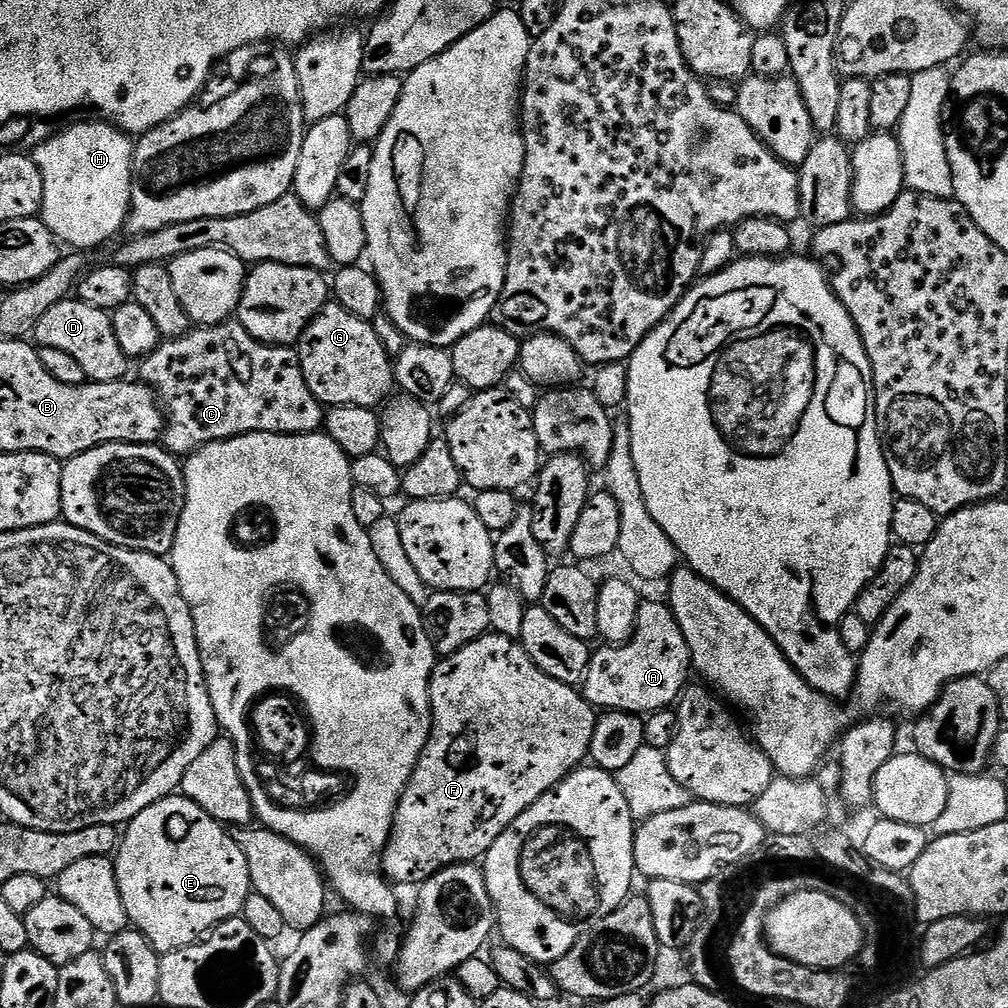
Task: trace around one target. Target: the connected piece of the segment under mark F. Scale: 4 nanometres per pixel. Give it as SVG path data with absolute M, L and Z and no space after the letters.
M489 634L479 636L474 642L462 646L454 654L443 657L432 671L432 678L428 681L428 697L432 707L432 733L422 750L420 760L416 764L414 774L402 794L392 819L392 831L388 834L388 845L384 848L382 857L382 871L393 885L423 882L431 878L434 873L441 872L452 864L467 864L479 861L488 855L490 846L498 842L498 838L529 808L538 802L551 788L557 788L571 772L575 772L589 759L594 738L594 726L598 719L597 709L593 708L583 695L573 685L558 682L558 678L550 678L526 654L523 644L511 636Z

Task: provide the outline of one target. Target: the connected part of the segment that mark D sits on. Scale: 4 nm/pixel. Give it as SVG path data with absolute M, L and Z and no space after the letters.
M79 298L60 300L49 308L38 321L34 340L40 348L53 348L70 354L70 358L75 358L78 366L82 366L89 381L105 384L125 379L129 375L130 362L118 346L111 315L98 310L98 306L86 306L86 302Z

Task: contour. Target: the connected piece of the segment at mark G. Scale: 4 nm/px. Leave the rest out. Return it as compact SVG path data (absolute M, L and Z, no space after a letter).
M329 302L324 309L308 323L308 328L298 341L300 365L306 378L306 386L315 394L316 399L325 406L358 406L359 408L379 409L394 392L394 362L382 350L378 334L374 334L369 321L350 314L341 304Z

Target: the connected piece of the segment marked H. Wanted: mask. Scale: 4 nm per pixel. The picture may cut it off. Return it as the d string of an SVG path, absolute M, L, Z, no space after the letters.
M76 122L71 126L65 127L63 130L57 131L48 137L42 144L37 144L34 149L34 159L38 170L42 174L42 190L44 197L42 198L42 206L39 215L42 217L46 227L51 230L52 235L56 237L61 245L67 246L72 250L95 250L99 244L107 242L111 236L116 236L125 227L128 219L128 209L132 207L132 150L134 140L127 132L121 132L119 128L115 128L113 124L103 122Z

